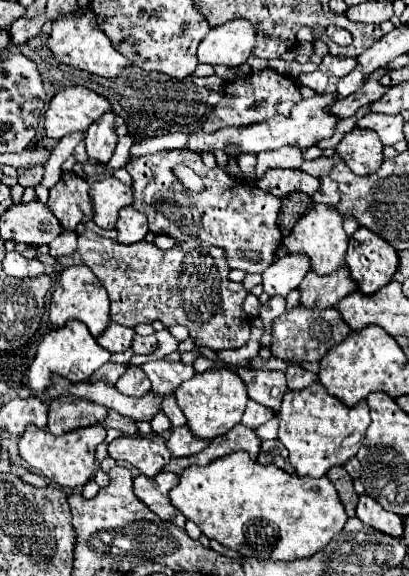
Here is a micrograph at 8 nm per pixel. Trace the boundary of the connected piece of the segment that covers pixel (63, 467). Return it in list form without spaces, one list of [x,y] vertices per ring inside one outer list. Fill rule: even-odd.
[[[30,424],[26,428],[26,432],[22,434],[18,448],[20,448],[20,456],[26,460],[26,464],[30,468],[34,468],[38,474],[42,474],[44,478],[48,478],[50,482],[54,482],[58,486],[76,488],[76,486],[84,486],[92,478],[94,468],[96,468],[94,452],[96,452],[96,446],[100,442],[104,442],[104,438],[106,438],[106,428],[102,424],[70,430],[60,436],[54,436],[48,430]]]

